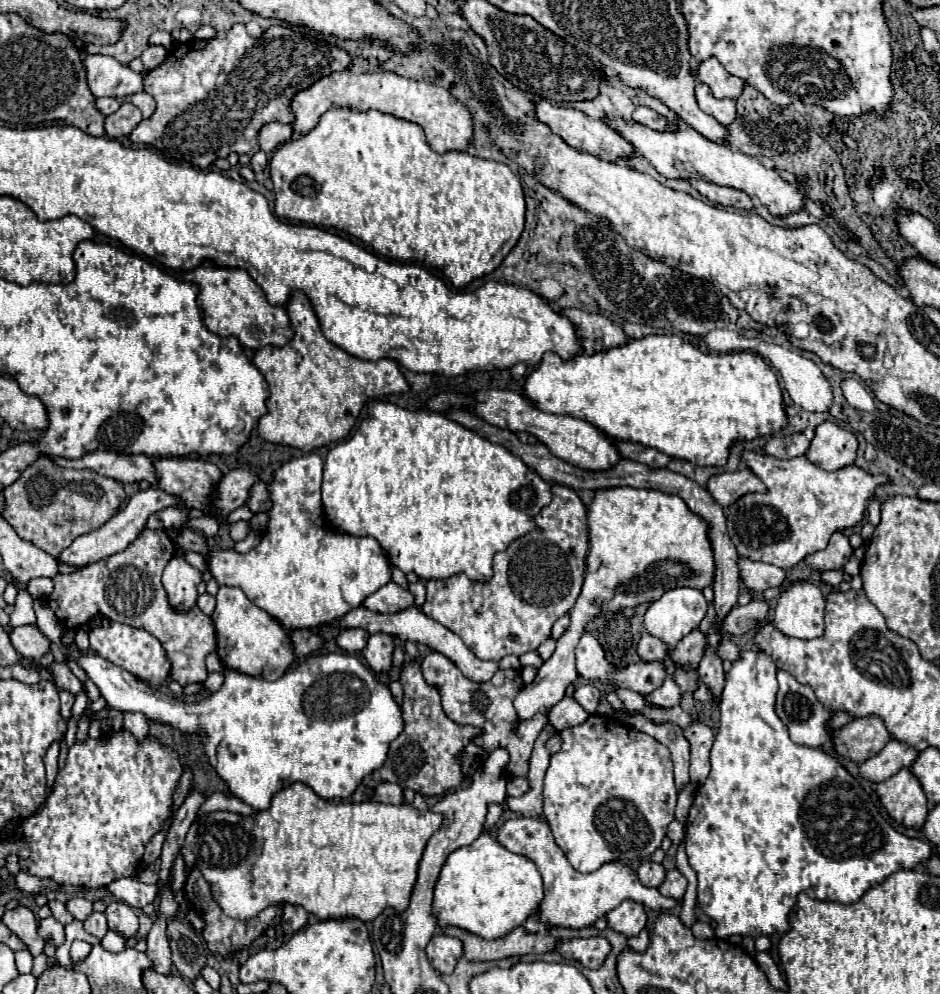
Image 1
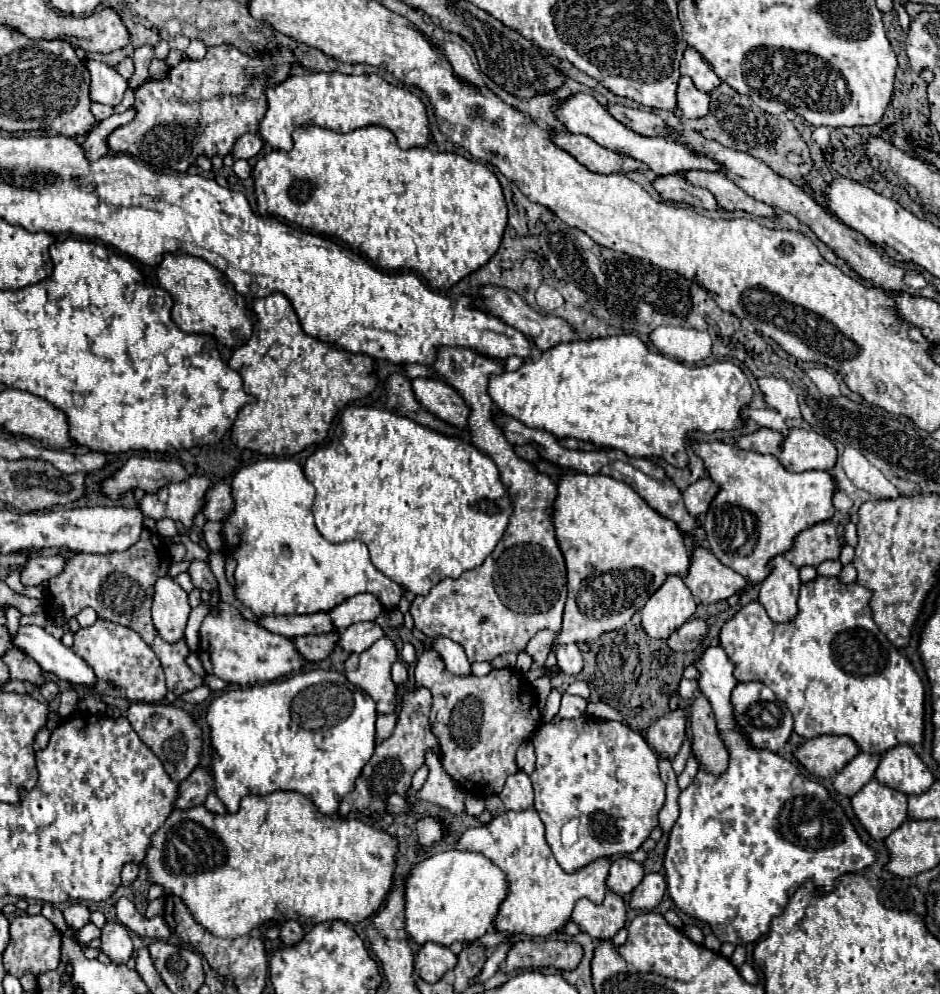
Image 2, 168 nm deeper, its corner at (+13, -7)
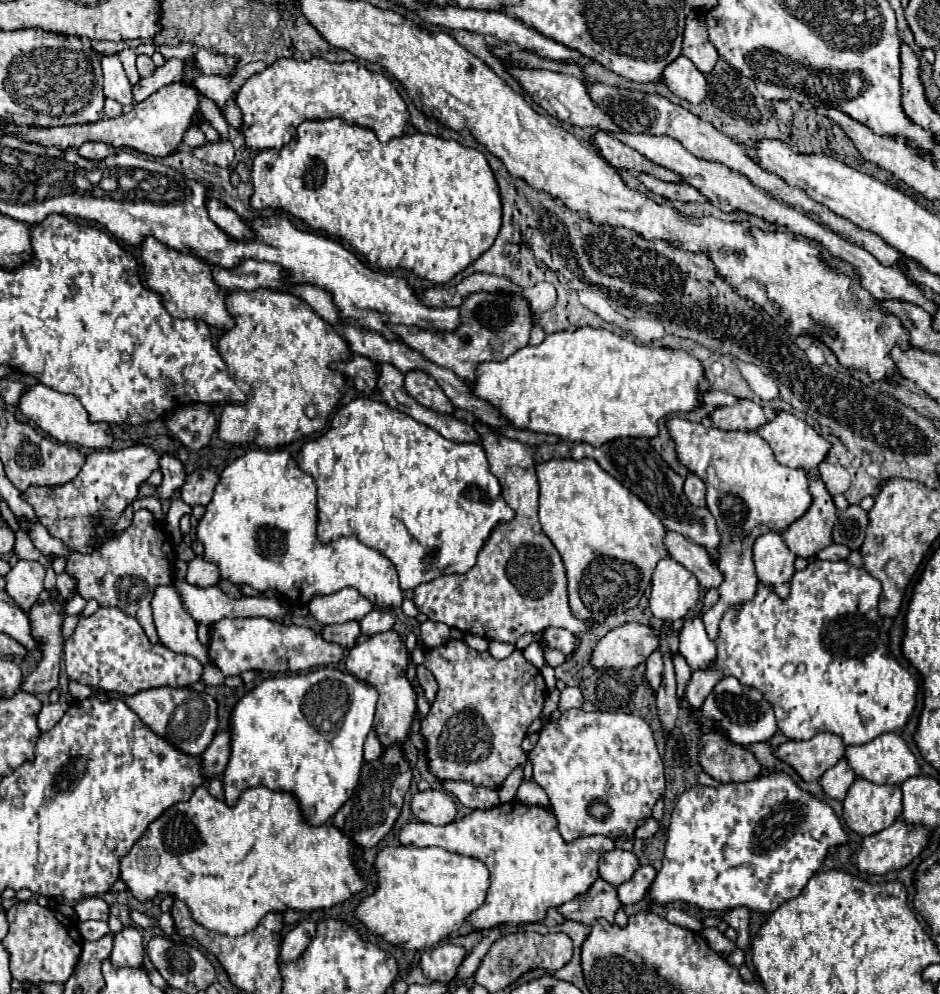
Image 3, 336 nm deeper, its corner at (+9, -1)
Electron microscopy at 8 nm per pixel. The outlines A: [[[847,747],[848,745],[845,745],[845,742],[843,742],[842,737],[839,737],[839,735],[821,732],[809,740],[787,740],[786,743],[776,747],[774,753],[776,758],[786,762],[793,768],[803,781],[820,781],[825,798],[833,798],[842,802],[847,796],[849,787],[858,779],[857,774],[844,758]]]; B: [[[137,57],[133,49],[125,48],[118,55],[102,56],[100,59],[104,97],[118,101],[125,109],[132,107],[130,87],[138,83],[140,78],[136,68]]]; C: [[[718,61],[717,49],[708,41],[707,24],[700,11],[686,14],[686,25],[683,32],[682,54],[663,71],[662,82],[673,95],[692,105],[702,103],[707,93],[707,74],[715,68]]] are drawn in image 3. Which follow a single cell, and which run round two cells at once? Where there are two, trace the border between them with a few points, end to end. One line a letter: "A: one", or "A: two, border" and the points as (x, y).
A: two, border (844, 758), (841, 758), (817, 779)
B: two, border (118, 55), (117, 57), (125, 72), (129, 87)
C: two, border (682, 54), (693, 64), (705, 76)

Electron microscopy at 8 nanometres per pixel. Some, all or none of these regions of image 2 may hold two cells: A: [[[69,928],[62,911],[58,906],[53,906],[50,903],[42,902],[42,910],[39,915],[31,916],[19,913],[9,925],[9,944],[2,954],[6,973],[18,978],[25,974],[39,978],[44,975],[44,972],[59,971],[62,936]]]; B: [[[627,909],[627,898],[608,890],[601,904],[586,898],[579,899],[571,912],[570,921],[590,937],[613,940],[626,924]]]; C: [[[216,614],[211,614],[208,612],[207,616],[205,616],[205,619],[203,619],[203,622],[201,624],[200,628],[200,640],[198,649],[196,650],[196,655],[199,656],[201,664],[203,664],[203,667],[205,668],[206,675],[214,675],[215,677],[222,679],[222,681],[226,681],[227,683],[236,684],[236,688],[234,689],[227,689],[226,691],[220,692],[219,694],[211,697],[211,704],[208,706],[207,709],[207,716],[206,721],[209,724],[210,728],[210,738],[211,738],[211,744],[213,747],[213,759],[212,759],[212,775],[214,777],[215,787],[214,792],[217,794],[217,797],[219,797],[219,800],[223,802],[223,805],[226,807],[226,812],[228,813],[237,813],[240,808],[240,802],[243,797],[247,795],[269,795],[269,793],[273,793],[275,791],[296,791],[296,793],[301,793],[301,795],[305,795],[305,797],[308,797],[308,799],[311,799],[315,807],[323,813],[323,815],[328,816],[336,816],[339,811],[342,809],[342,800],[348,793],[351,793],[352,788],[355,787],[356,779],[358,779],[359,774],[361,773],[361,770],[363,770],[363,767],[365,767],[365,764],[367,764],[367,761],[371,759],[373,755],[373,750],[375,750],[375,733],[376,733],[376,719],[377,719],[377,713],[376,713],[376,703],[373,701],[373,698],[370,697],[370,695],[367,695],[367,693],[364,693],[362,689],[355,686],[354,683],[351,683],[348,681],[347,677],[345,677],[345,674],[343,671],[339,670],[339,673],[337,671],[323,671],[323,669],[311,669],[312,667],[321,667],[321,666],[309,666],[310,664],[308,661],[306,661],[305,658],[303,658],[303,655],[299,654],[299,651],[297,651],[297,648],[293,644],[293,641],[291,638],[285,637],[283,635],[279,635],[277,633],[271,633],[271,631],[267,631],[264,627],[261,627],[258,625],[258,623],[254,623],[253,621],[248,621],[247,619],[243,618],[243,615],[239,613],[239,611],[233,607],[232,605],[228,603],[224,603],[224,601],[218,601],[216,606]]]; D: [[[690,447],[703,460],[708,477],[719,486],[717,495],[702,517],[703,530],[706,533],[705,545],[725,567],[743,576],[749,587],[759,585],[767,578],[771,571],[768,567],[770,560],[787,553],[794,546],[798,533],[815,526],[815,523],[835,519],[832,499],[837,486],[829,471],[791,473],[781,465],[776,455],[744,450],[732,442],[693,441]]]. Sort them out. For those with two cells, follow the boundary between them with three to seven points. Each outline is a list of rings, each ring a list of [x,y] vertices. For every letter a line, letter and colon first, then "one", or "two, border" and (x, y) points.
A: two, border (41, 914), (52, 923), (62, 934)
B: one
C: two, border (309, 666), (285, 677), (237, 687)
D: one

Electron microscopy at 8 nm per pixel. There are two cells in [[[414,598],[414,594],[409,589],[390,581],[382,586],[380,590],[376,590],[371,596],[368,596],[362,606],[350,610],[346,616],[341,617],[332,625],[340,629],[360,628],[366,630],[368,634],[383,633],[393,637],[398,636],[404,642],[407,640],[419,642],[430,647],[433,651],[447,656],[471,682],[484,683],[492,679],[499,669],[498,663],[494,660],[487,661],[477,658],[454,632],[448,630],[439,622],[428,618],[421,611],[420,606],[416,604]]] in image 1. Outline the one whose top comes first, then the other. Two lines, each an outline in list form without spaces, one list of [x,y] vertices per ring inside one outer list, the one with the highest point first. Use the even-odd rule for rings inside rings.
[[[390,581],[380,590],[376,590],[371,596],[368,596],[363,605],[368,611],[380,612],[381,614],[400,612],[411,607],[421,611],[414,598],[414,594],[409,589]]]
[[[362,605],[350,610],[346,616],[341,617],[340,620],[334,622],[332,625],[340,629],[360,628],[366,630],[368,634],[389,634],[389,636],[393,637],[398,636],[398,638],[404,642],[411,640],[412,642],[424,644],[433,651],[440,652],[440,654],[447,656],[471,682],[488,682],[499,669],[498,663],[494,660],[487,661],[477,658],[454,632],[448,630],[448,628],[442,626],[439,622],[428,618],[424,612],[418,611],[415,607],[404,609],[400,612],[381,614],[380,612],[368,611],[368,609]]]

